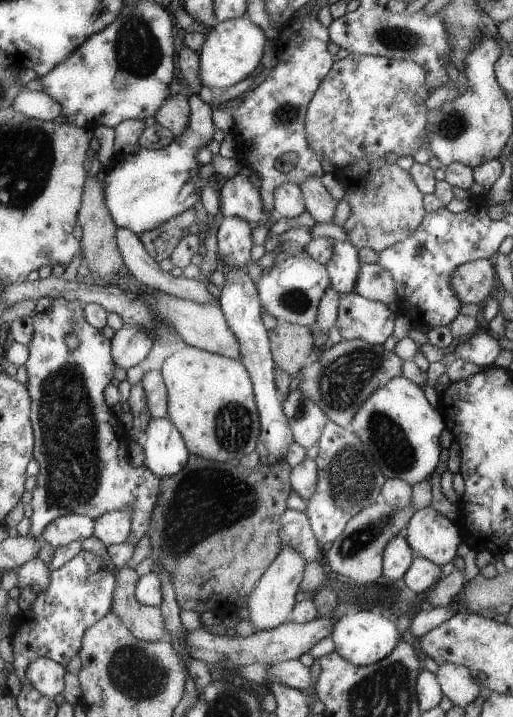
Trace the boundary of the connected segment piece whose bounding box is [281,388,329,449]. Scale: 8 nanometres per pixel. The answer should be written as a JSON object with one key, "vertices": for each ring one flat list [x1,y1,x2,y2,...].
{"vertices":[[297,388,281,400,282,412,287,418,292,441,308,449,321,438,323,427,329,422,326,414,313,400,303,396]]}

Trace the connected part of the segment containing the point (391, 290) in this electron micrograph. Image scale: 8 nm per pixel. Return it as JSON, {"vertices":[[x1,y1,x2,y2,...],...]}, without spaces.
{"vertices":[[363,263,359,267,353,293,357,293,367,300,379,301,383,304,397,300,397,290,395,290,389,270,385,270,381,264,377,263]]}

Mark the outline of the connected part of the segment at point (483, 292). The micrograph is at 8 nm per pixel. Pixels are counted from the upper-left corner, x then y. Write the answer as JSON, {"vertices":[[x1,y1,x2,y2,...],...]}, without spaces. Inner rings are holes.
{"vertices":[[475,259,455,268,450,286,460,303,481,306,493,286,493,266,489,259]]}

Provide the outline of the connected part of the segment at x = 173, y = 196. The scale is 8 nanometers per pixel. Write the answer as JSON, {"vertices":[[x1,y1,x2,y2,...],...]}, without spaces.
{"vertices":[[188,93,188,107,185,130,169,146,159,150,135,148,134,154,117,158,105,170,107,208,117,228,127,228,136,235,153,230,200,199,205,179,199,177,202,165,197,164,195,152,213,140,215,126,211,122,211,105,201,101,198,94]]}

